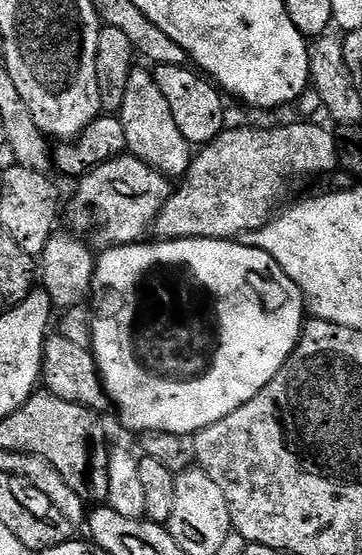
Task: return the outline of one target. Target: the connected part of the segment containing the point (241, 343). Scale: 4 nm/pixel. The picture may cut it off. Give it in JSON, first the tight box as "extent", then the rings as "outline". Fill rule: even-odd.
{"extent":[90,236,306,436],"outline":[[[184,236],[181,240],[161,240],[153,239],[153,244],[149,242],[137,242],[135,244],[118,244],[115,248],[106,248],[99,253],[96,260],[96,272],[92,275],[92,290],[90,293],[90,309],[91,309],[91,347],[90,351],[96,358],[96,365],[100,371],[100,378],[104,382],[104,388],[108,392],[109,401],[120,411],[120,420],[135,434],[143,434],[145,432],[165,432],[166,434],[174,434],[175,436],[192,436],[209,428],[214,422],[218,422],[222,418],[226,418],[226,414],[230,414],[234,410],[238,410],[238,406],[242,406],[246,402],[250,402],[250,398],[254,398],[254,394],[258,394],[270,382],[270,378],[274,378],[274,374],[278,374],[278,370],[282,370],[282,366],[286,362],[286,358],[290,358],[290,354],[296,348],[297,342],[300,341],[300,331],[303,330],[306,323],[306,301],[304,293],[287,274],[282,270],[282,266],[278,266],[278,262],[274,262],[274,258],[270,258],[270,254],[266,254],[260,248],[251,248],[248,244],[237,242],[236,240],[207,240],[206,238],[190,238]]]}

